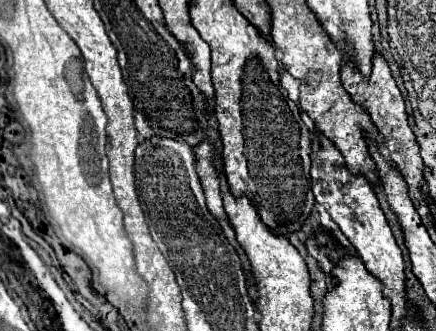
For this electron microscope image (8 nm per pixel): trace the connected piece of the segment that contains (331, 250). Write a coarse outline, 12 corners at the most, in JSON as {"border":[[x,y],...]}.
{"border":[[318,231],[306,241],[326,277],[344,257],[344,245],[332,231]]}

